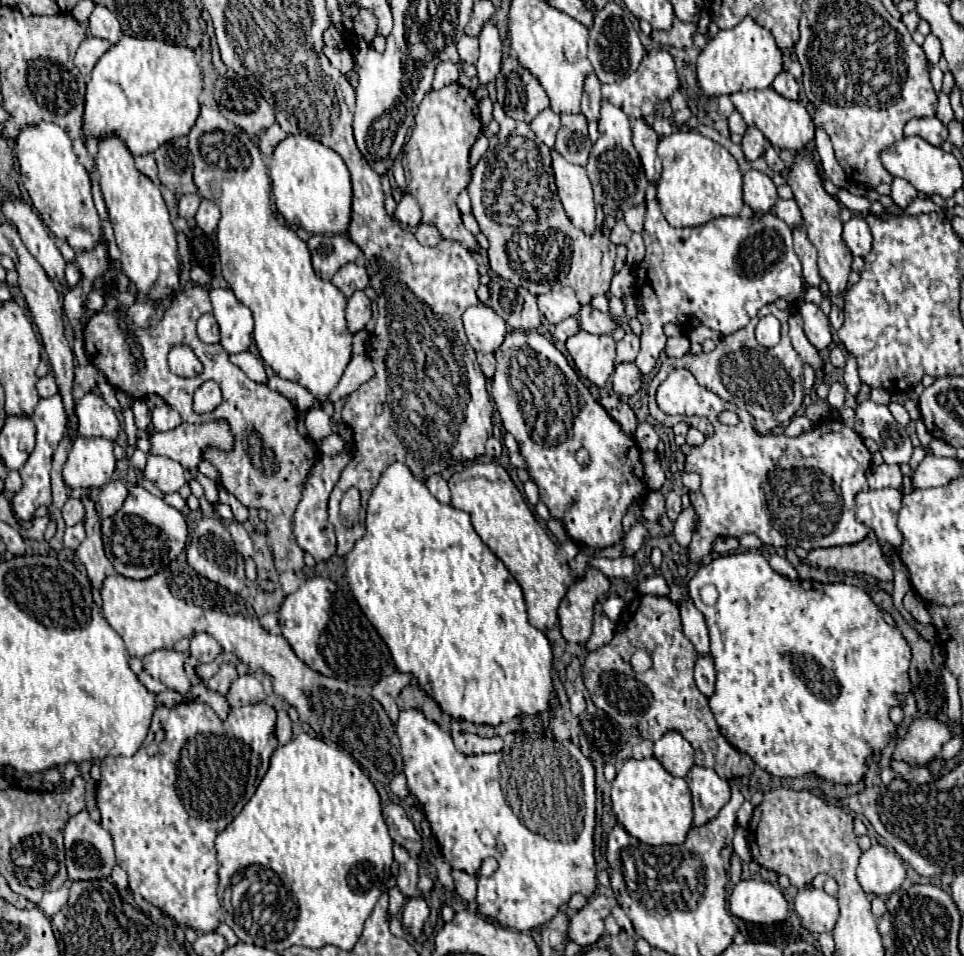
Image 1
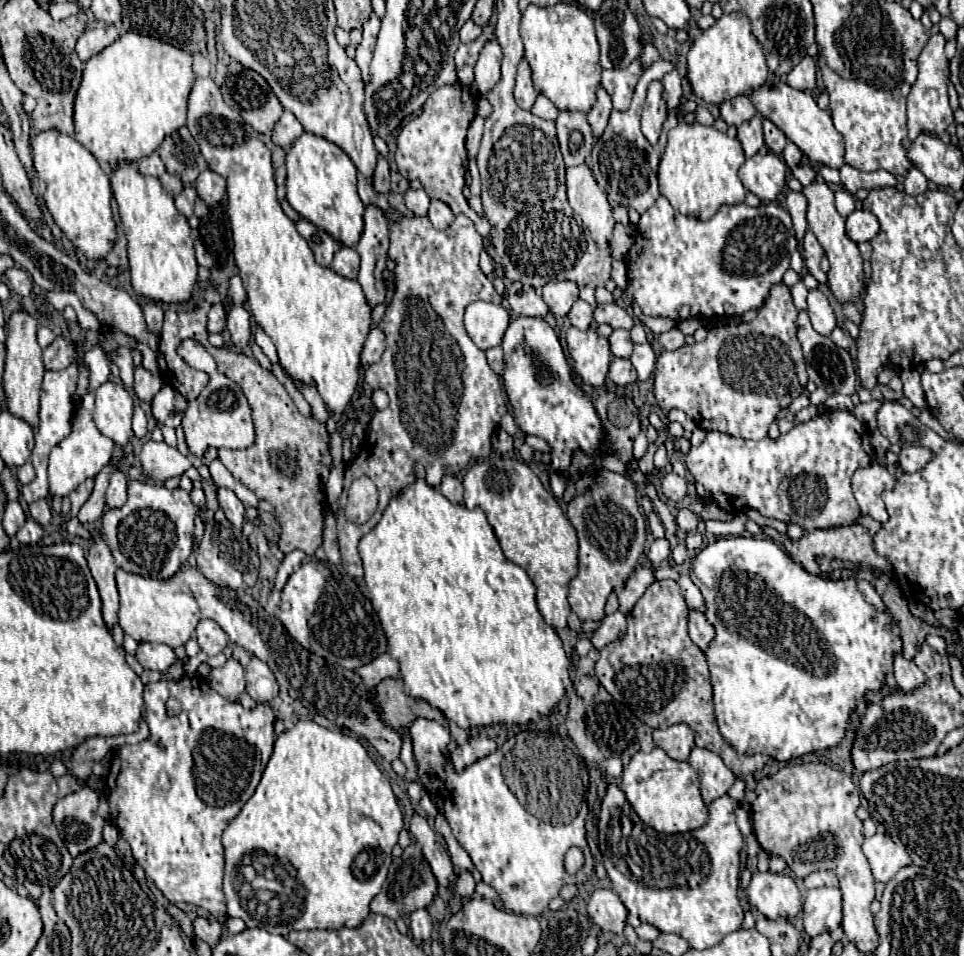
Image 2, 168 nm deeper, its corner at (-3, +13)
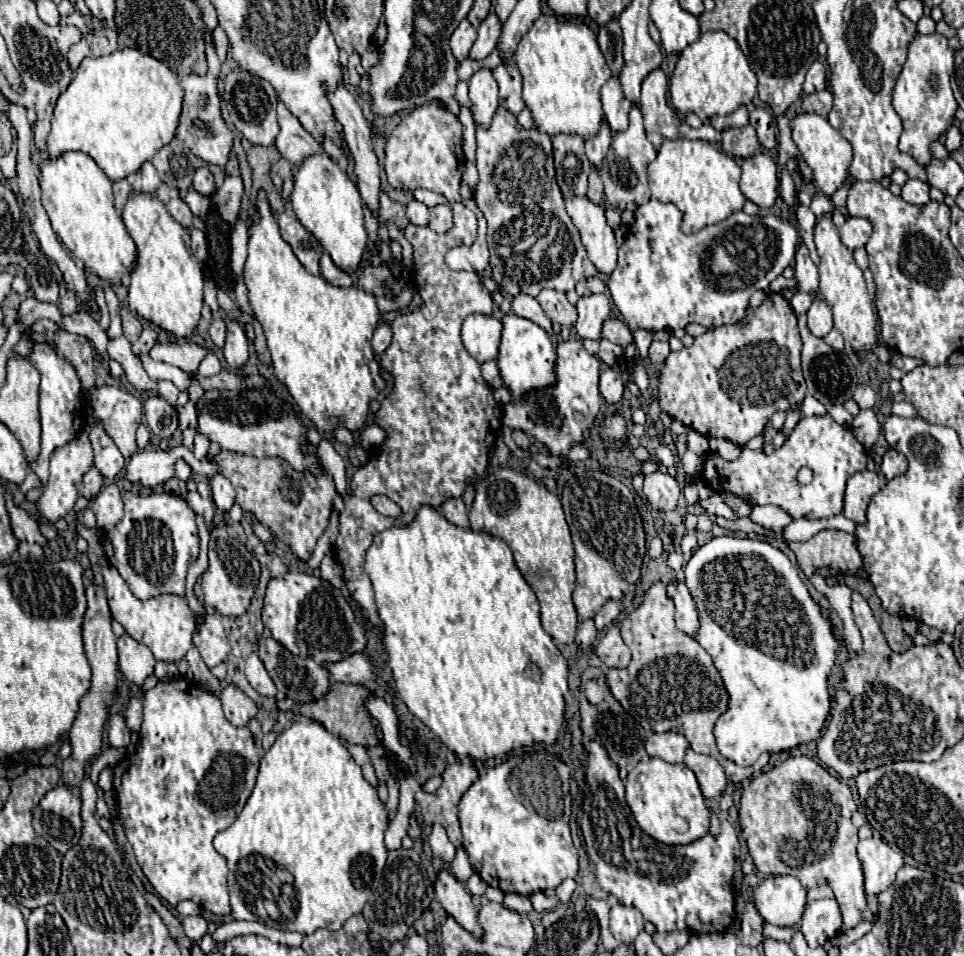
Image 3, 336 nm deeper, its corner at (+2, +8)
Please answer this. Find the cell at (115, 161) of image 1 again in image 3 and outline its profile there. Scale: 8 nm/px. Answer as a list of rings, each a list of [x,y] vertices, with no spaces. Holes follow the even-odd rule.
[[[132,194],[122,210],[122,220],[138,248],[136,268],[130,274],[128,286],[130,310],[174,338],[194,336],[204,304],[204,276],[202,264],[190,250],[190,232],[152,194]]]

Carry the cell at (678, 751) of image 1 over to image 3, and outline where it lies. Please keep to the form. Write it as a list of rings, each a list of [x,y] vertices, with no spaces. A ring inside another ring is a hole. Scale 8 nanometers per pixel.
[[[650,732],[646,738],[646,752],[670,764],[682,764],[686,748],[688,740],[678,732],[662,732],[662,734]]]

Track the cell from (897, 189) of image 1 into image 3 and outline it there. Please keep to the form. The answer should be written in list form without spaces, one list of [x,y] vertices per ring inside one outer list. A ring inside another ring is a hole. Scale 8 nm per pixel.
[[[908,180],[904,186],[902,186],[902,198],[910,204],[916,204],[916,206],[924,206],[930,202],[930,186],[926,182],[920,182],[920,180]]]

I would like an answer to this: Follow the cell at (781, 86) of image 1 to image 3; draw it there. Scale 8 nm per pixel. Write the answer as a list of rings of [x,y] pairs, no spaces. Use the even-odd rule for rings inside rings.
[[[814,62],[810,70],[806,72],[806,82],[804,82],[804,94],[812,94],[816,90],[824,90],[828,86],[826,82],[826,66],[822,62]]]

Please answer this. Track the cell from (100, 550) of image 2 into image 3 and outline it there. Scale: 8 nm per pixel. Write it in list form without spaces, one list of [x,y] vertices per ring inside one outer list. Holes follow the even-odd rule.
[[[90,582],[86,586],[86,598],[88,598],[88,608],[82,620],[82,640],[84,640],[84,650],[88,656],[88,662],[92,666],[92,684],[86,696],[80,700],[80,710],[78,716],[68,732],[72,754],[64,760],[62,766],[62,780],[66,786],[80,786],[80,780],[86,776],[86,770],[90,762],[100,754],[102,748],[102,732],[104,724],[108,720],[108,710],[112,706],[112,698],[116,694],[116,682],[118,682],[118,656],[116,656],[116,636],[112,632],[112,614],[108,608],[108,600],[104,594],[104,588]]]

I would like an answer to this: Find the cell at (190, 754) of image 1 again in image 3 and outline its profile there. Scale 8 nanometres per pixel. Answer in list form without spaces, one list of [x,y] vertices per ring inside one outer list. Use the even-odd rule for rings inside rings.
[[[186,678],[158,682],[146,692],[140,744],[134,756],[122,760],[114,768],[114,790],[118,792],[118,814],[122,800],[122,824],[134,856],[156,894],[170,906],[176,906],[180,900],[192,900],[212,914],[230,914],[226,884],[228,868],[224,856],[214,850],[212,840],[242,812],[248,796],[252,794],[256,774],[258,746],[246,726],[234,728],[224,718],[222,704],[216,694],[188,684]]]

